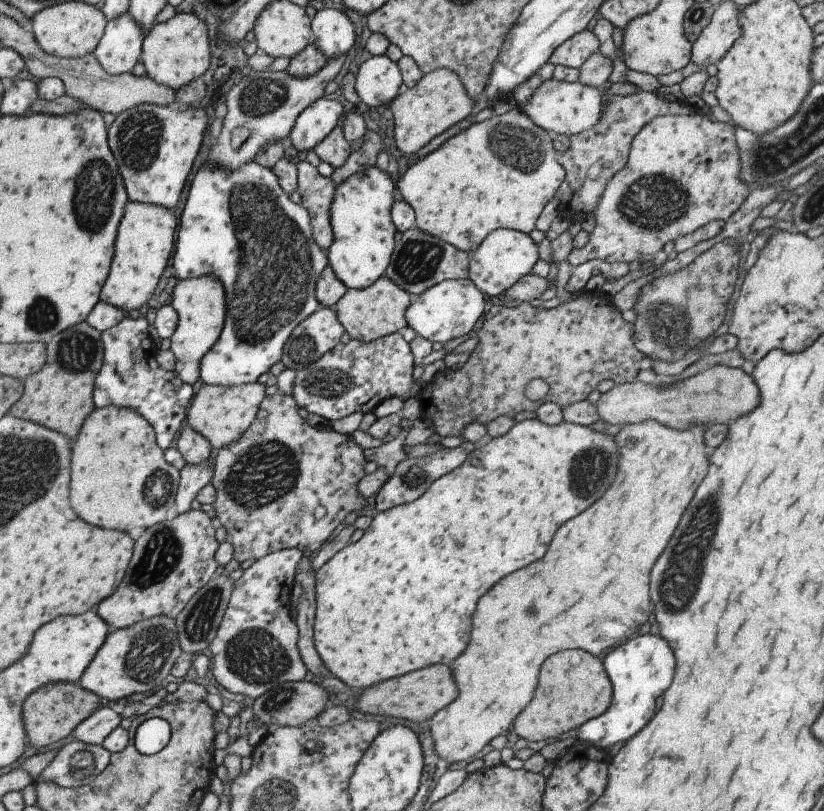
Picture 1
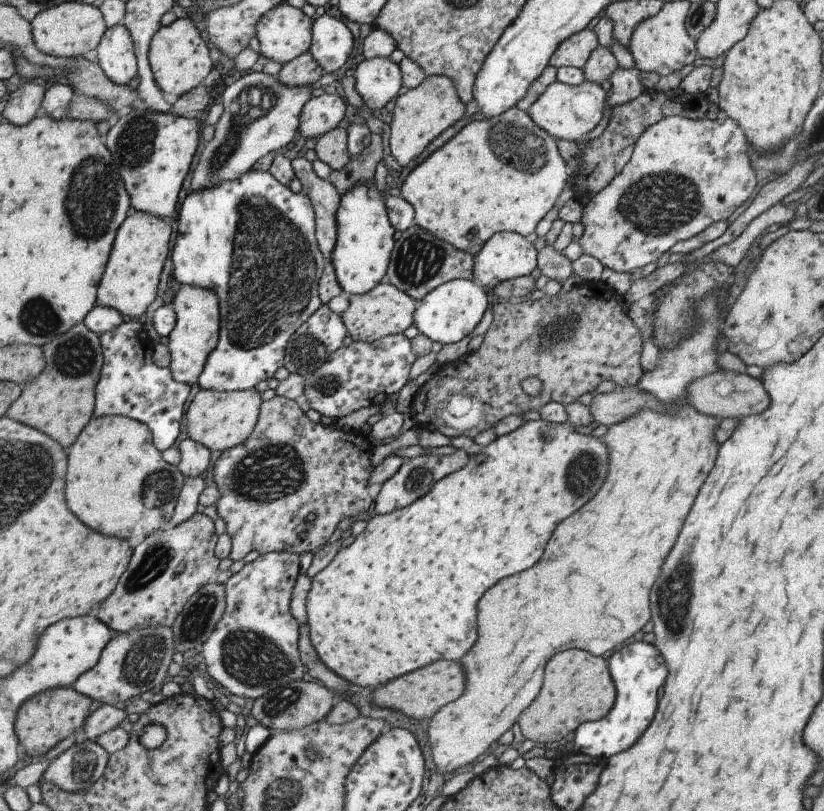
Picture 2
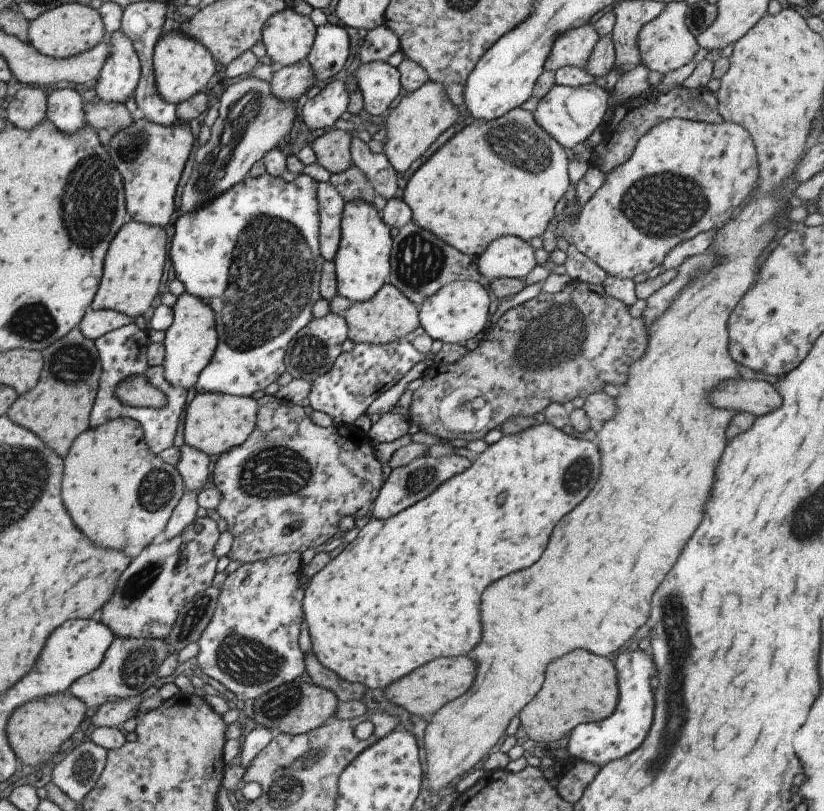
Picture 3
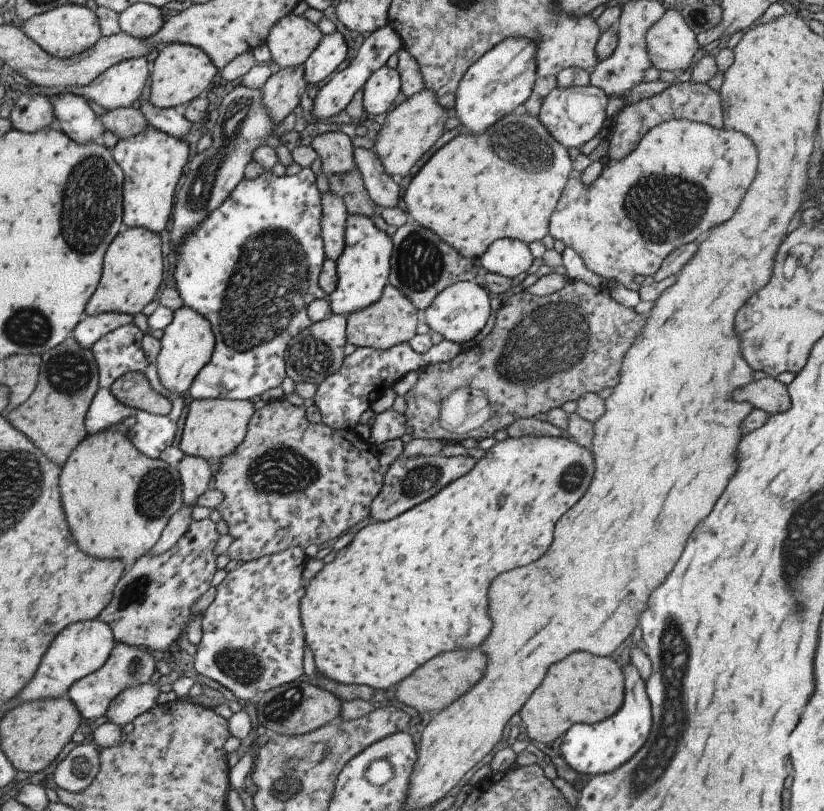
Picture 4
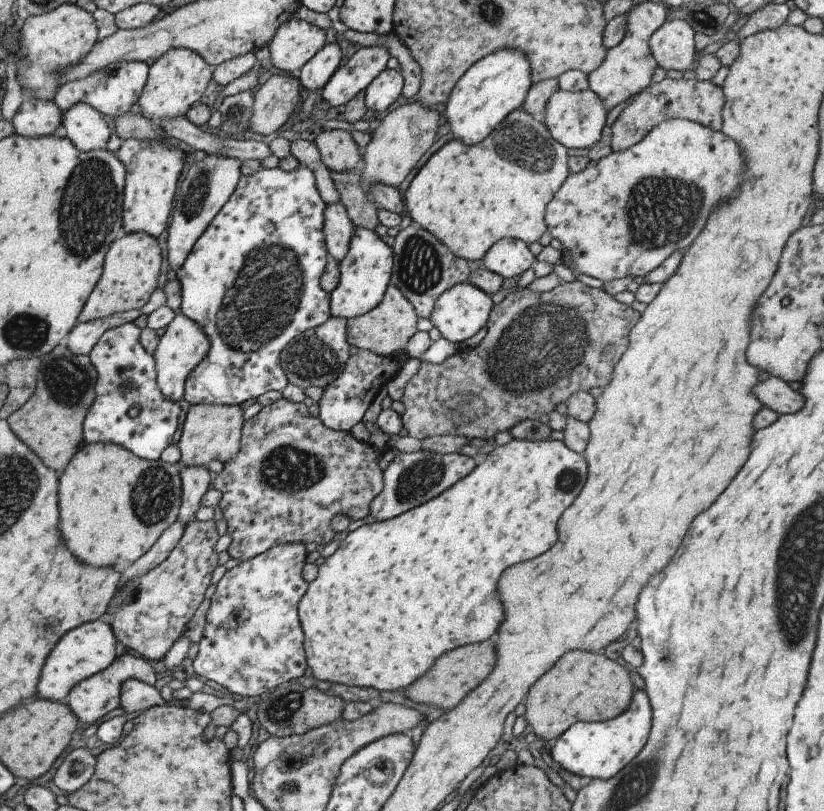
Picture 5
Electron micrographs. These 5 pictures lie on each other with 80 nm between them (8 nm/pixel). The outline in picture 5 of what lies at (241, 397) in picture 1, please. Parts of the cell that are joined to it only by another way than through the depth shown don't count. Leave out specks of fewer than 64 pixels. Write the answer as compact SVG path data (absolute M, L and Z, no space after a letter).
M192 404L186 413L181 435L177 442L180 452L180 462L187 465L207 467L211 460L219 460L225 464L233 458L240 447L240 436L243 420L243 410L239 405Z

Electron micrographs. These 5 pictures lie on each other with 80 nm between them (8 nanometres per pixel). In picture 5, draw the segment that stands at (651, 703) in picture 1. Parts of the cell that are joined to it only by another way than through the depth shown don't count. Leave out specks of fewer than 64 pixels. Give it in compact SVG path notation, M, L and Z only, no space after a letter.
M633 688L633 702L629 706L631 708L627 708L613 720L573 723L556 738L556 742L551 746L550 754L553 760L559 764L560 768L575 776L603 778L603 780L615 776L625 764L629 764L637 756L637 752L643 748L649 734L651 708L649 708L649 716L645 714L645 710L637 708L637 706L649 706L645 692L639 688Z

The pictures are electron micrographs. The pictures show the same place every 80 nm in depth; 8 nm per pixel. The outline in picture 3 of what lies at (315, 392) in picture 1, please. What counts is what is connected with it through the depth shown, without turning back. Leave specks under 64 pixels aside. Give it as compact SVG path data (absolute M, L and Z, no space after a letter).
M401 337L383 344L357 343L349 351L341 351L327 372L310 382L307 400L312 410L319 410L333 419L333 425L351 426L384 389L397 384L419 360L433 358L413 348L408 337Z

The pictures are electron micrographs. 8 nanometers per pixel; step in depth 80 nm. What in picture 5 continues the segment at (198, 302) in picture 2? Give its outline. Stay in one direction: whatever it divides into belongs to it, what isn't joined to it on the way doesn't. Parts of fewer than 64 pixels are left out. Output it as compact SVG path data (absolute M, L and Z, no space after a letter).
M180 312L174 313L152 354L156 370L156 385L166 399L177 402L184 396L185 379L207 354L208 348L209 341L201 327Z

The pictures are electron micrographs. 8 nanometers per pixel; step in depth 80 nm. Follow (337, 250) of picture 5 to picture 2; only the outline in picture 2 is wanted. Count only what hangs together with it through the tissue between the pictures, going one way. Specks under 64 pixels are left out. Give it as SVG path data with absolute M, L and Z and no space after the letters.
M305 157L295 158L290 165L301 184L302 193L309 199L313 209L316 245L324 260L330 262L336 239L335 211L340 196L327 179L319 178L313 173L311 163Z

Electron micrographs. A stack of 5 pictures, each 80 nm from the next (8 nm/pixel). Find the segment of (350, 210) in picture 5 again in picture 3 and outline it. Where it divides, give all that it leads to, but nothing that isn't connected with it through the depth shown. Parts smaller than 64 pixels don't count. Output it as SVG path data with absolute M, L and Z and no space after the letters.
M349 165L343 172L333 173L328 181L344 202L361 199L371 203L376 195L372 184L355 165Z

